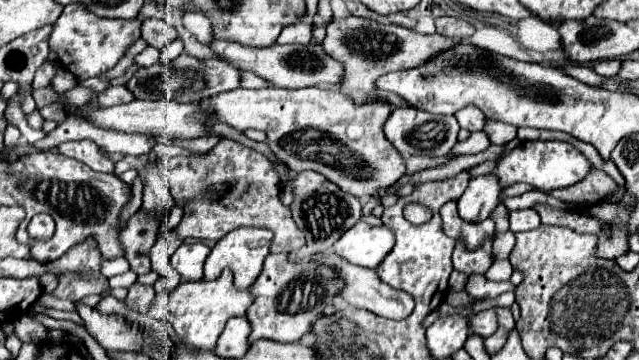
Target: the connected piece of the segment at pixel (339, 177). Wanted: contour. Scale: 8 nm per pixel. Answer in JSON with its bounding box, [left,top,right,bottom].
[199,86,405,200]

